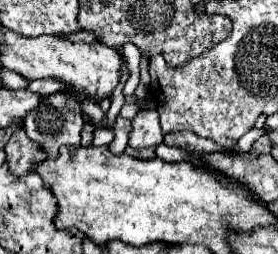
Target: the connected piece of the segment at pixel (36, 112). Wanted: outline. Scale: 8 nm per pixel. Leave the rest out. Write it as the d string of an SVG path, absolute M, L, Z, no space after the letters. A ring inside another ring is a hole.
M62 93L42 97L40 105L36 109L32 109L32 113L28 113L24 119L24 129L26 129L28 137L42 147L42 151L46 153L46 159L58 157L60 147L80 147L80 133L82 133L84 125L86 123L84 123L80 105Z

